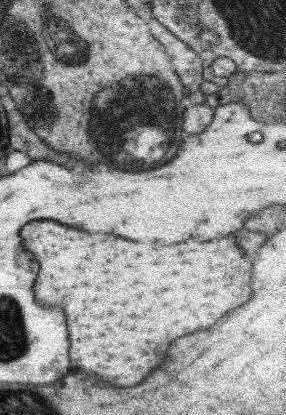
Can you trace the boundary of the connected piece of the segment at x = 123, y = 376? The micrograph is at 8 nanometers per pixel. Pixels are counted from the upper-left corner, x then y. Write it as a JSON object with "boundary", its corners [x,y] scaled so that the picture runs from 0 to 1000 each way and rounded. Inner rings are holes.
{"boundary":[[[164,530],[105,533],[66,561],[84,602],[136,629],[136,663],[115,692],[122,725],[157,740],[220,745],[241,798],[248,884],[332,894],[325,904],[395,933],[479,928],[542,880],[577,865],[584,831],[605,817],[745,783],[780,754],[850,735],[871,720],[878,643],[822,586],[801,581],[801,566],[794,561],[787,571],[731,581],[633,581],[570,590],[549,581],[486,586],[388,561],[325,561],[325,552],[318,561],[290,552],[262,557]],[[262,561],[283,561],[283,586],[269,590],[255,586]]]}

